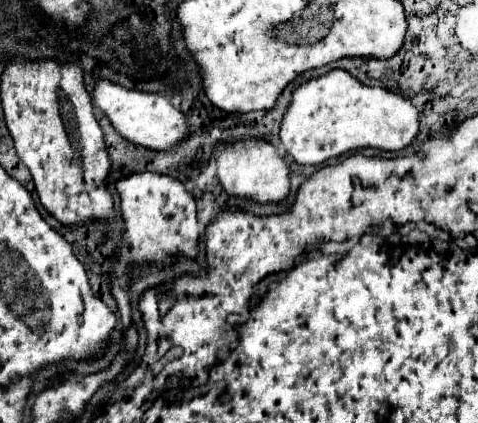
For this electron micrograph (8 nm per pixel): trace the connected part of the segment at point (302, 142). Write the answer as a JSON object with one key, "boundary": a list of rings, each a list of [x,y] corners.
{"boundary":[[[333,69],[301,83],[281,119],[279,139],[283,151],[301,165],[319,165],[347,151],[377,147],[399,151],[413,143],[419,131],[419,111],[411,101],[381,87],[369,87],[345,69]]]}

